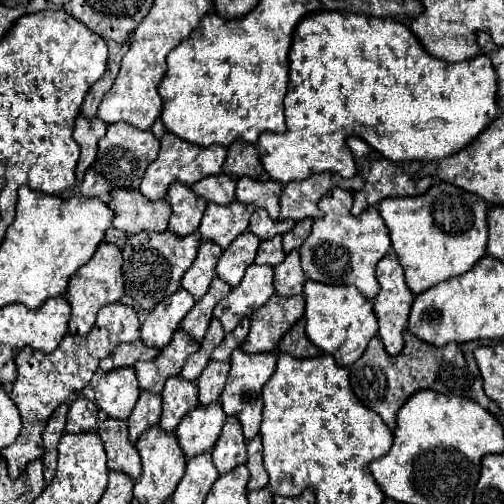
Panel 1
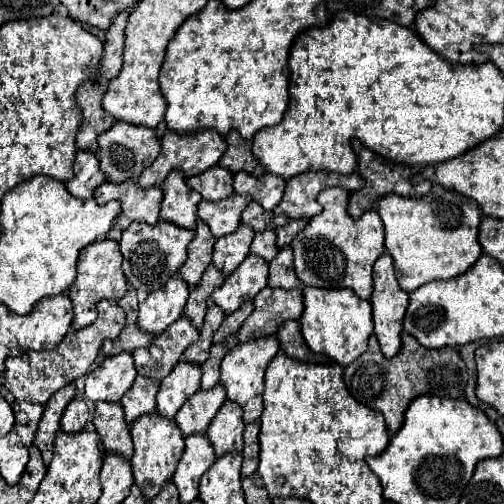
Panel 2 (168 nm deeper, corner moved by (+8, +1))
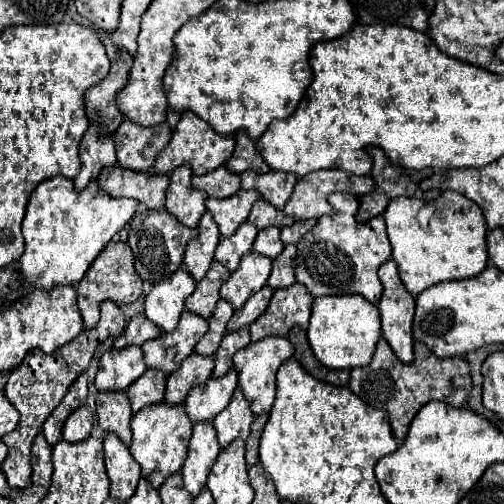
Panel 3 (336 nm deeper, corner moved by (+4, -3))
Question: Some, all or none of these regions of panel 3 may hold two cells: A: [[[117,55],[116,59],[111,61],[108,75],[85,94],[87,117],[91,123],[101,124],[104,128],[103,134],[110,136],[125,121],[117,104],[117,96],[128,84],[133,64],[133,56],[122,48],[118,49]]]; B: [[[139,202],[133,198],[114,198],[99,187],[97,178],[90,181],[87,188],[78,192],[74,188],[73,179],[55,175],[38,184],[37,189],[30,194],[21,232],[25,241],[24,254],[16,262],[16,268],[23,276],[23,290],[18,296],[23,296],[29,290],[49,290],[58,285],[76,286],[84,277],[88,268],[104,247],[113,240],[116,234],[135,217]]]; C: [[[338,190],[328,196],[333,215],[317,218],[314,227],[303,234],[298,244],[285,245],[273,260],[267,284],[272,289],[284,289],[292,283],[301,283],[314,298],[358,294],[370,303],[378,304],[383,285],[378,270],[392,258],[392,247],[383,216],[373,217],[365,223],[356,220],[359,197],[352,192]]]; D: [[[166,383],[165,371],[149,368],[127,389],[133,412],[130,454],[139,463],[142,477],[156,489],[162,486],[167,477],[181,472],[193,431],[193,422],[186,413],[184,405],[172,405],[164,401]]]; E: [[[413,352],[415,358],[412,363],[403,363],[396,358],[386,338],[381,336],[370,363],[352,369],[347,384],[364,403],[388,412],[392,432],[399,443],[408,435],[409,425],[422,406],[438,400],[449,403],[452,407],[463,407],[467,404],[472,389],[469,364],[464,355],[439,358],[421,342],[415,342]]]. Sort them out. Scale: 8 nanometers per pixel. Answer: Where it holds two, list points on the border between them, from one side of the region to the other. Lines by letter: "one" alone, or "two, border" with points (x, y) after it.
A: one
B: one
C: two, border (297, 244), (294, 255), (295, 281)
D: two, border (163, 400), (154, 404), (146, 404), (133, 413)
E: one

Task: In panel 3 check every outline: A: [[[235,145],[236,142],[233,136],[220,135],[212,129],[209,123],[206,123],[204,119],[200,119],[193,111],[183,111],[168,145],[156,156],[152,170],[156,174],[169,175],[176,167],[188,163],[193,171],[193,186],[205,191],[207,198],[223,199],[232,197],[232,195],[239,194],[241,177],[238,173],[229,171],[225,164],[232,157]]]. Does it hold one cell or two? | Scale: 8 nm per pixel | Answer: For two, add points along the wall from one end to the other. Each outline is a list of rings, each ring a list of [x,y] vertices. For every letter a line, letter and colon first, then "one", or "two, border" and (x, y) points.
A: two, border (224, 165), (222, 164), (203, 174), (193, 175)

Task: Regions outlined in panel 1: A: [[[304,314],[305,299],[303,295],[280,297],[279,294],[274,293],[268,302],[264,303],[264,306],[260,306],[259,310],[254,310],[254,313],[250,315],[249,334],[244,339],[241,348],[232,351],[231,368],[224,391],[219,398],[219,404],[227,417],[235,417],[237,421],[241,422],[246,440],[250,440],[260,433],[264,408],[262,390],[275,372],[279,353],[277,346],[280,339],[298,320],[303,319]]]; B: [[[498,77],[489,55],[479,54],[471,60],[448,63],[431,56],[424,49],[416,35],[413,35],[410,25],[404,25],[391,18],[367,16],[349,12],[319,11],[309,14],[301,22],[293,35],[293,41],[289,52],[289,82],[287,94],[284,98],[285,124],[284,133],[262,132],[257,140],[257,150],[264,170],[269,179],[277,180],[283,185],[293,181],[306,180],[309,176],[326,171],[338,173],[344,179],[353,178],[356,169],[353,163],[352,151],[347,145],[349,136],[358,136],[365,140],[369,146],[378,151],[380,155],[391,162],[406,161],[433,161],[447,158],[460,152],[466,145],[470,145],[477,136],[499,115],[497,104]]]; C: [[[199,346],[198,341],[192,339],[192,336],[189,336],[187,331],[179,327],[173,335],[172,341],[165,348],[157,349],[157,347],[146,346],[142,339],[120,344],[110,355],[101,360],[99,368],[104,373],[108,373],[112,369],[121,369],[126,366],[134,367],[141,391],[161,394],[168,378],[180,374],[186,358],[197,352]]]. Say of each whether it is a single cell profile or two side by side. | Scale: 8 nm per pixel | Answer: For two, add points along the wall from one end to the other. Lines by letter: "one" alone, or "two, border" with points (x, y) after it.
A: two, border (240, 348), (248, 353), (269, 352), (274, 348), (276, 349)
B: one
C: two, border (160, 349), (150, 360), (139, 360), (134, 366)

